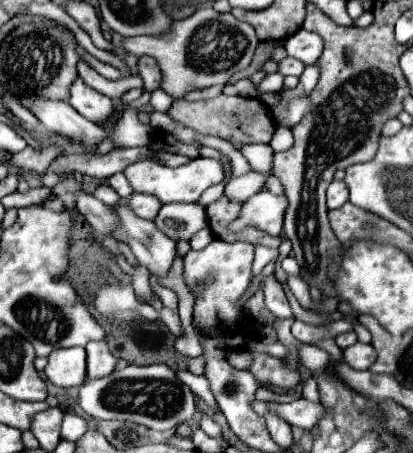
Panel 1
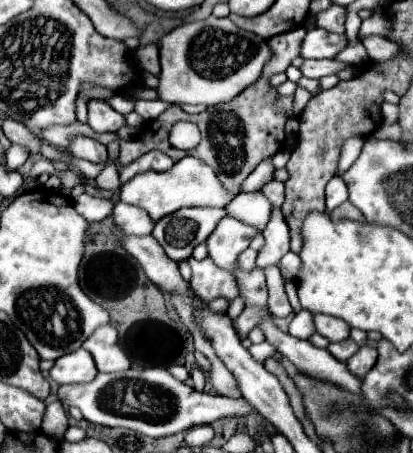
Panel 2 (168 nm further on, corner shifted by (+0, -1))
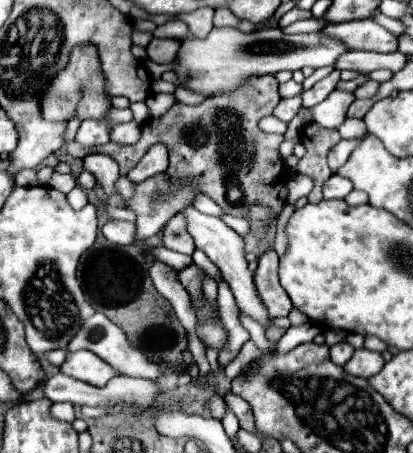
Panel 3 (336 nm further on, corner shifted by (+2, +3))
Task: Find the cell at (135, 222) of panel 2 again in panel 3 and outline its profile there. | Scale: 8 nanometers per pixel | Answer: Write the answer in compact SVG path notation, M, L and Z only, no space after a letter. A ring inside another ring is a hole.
M110 220L104 224L102 234L110 244L126 246L134 240L134 230L136 230L136 224L130 224L124 220Z

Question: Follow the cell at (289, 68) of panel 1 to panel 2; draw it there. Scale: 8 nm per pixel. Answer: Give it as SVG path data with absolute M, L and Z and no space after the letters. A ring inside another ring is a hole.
M304 60L302 66L300 66L300 72L306 78L322 78L322 76L328 76L328 74L336 74L344 66L346 64L336 62L336 60Z

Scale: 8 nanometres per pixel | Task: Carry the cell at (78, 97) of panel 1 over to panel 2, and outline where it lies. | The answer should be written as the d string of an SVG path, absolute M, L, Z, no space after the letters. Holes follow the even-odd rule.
M90 100L88 102L88 124L94 132L116 132L126 122L124 122L124 116L118 114L104 100Z

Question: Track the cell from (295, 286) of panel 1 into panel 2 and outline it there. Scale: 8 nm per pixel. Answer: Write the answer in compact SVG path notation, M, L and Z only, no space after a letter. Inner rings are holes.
M314 316L314 326L318 334L326 338L334 338L334 342L348 338L350 332L350 326L344 324L344 320L336 320L334 316Z

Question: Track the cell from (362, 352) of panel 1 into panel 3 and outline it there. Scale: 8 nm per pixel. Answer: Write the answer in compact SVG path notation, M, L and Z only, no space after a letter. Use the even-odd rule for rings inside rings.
M356 350L354 356L344 364L344 370L352 376L360 376L360 378L368 378L378 374L378 370L384 366L384 358L380 352L372 352L372 350Z

